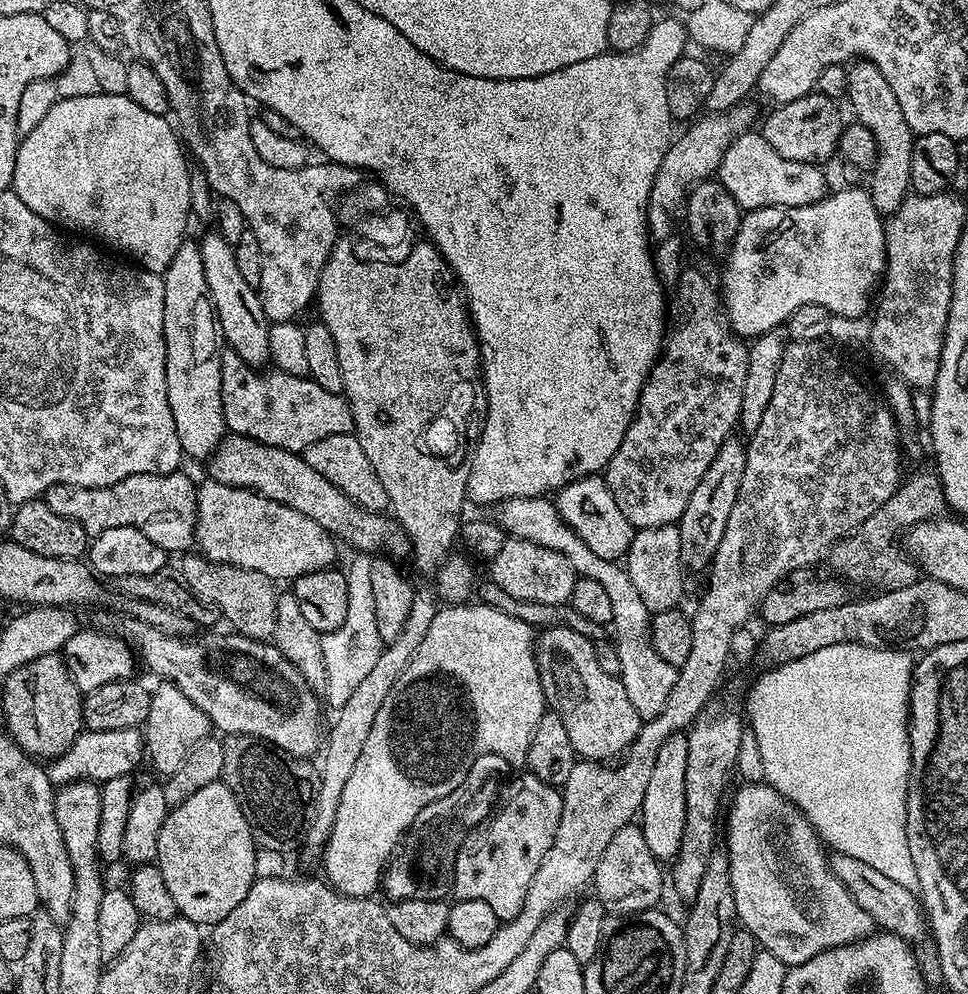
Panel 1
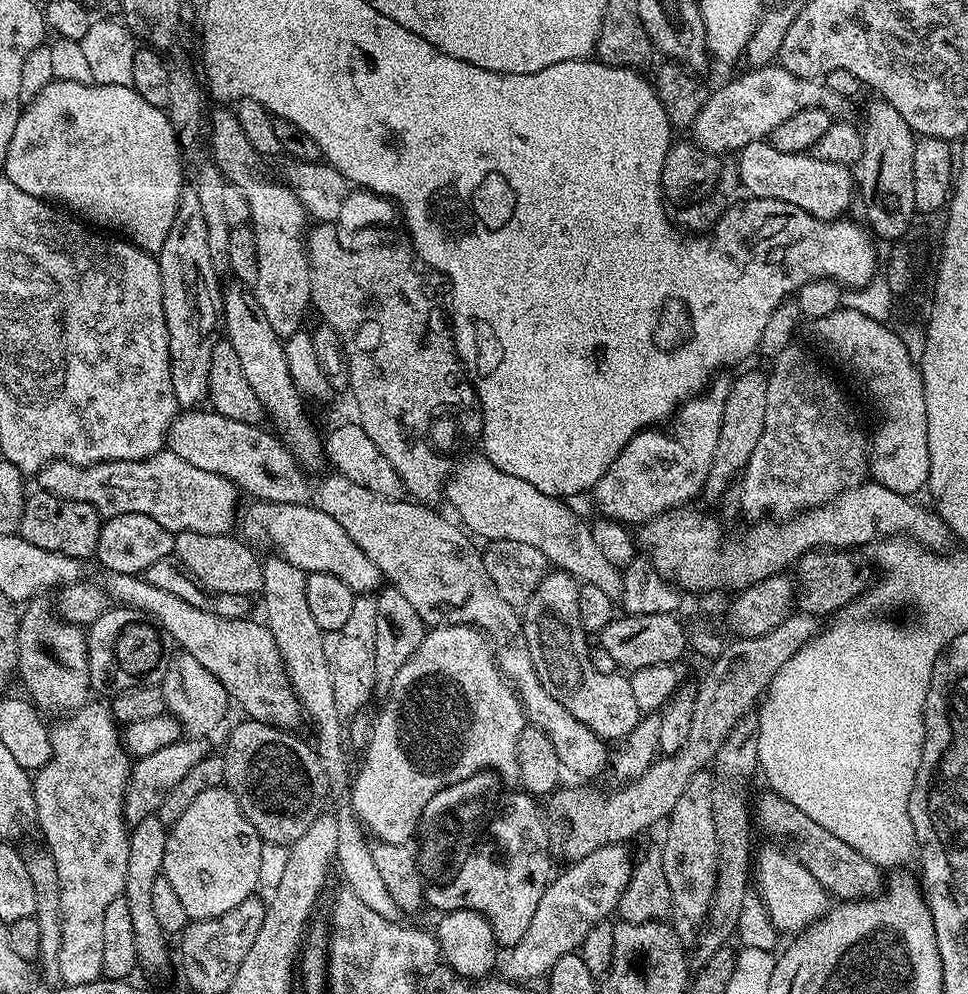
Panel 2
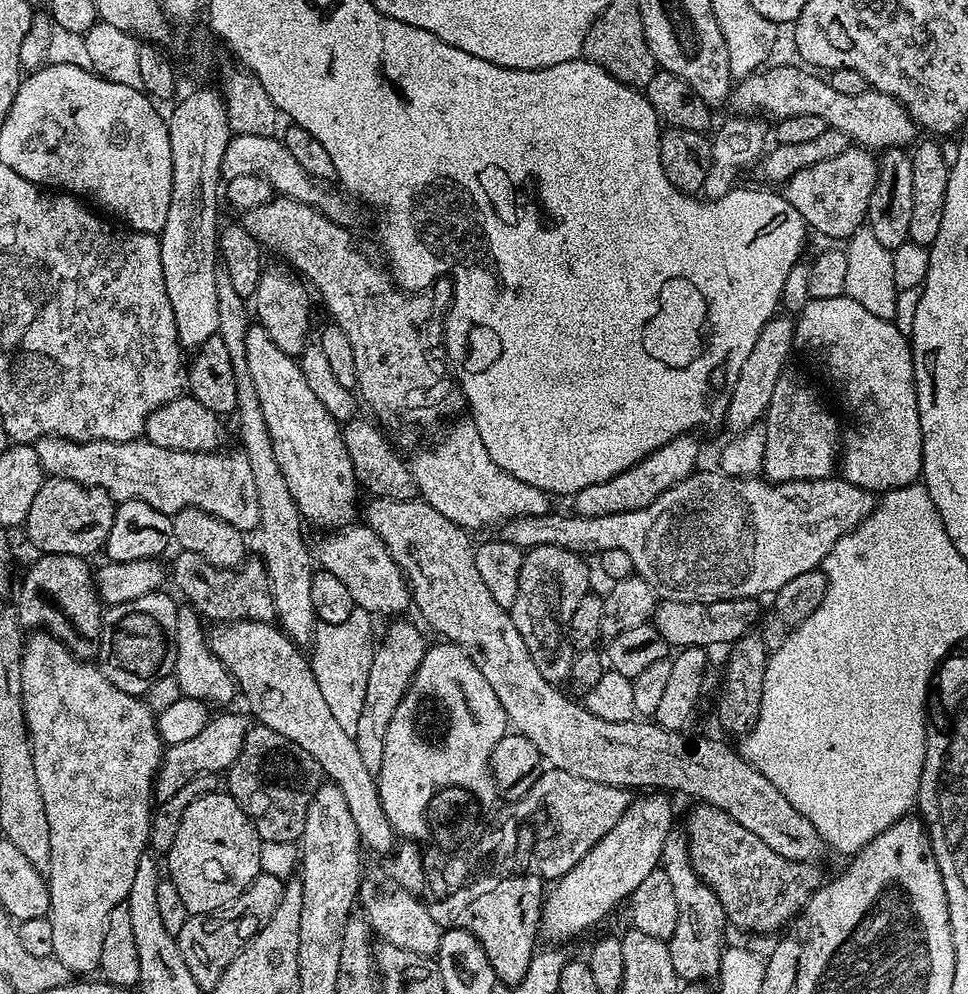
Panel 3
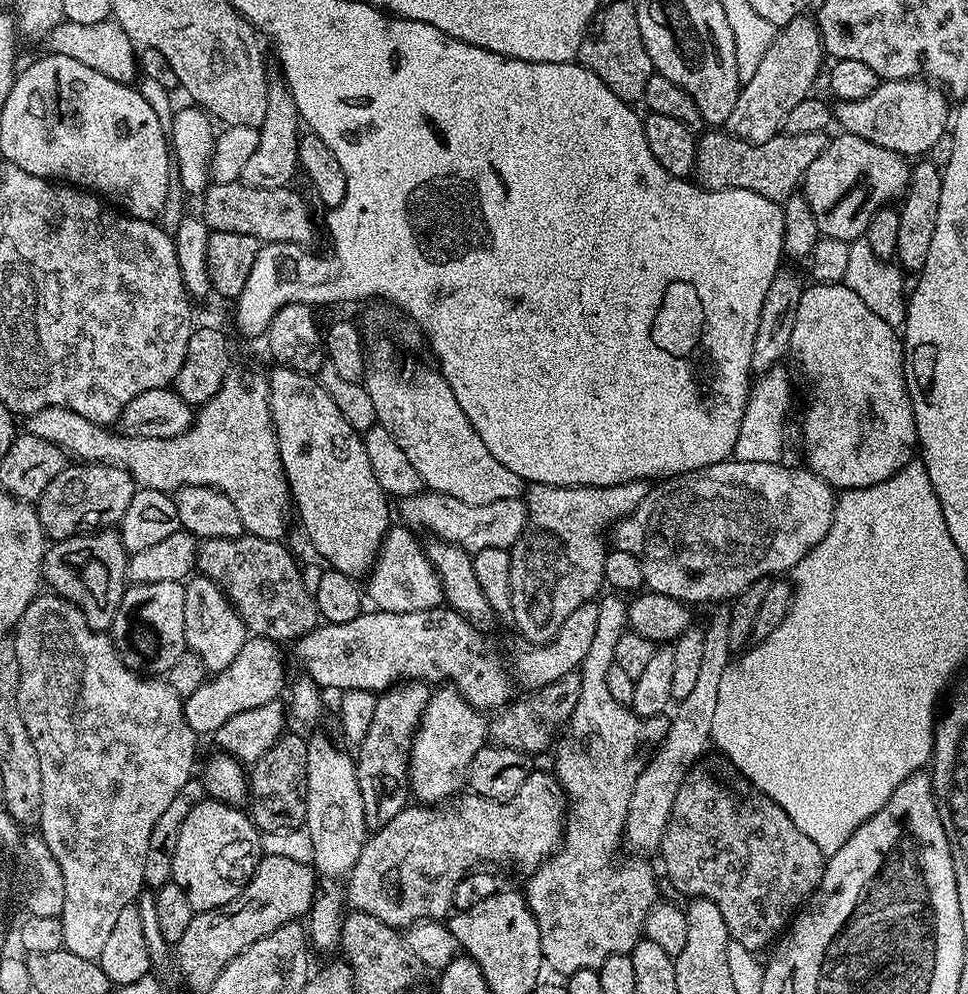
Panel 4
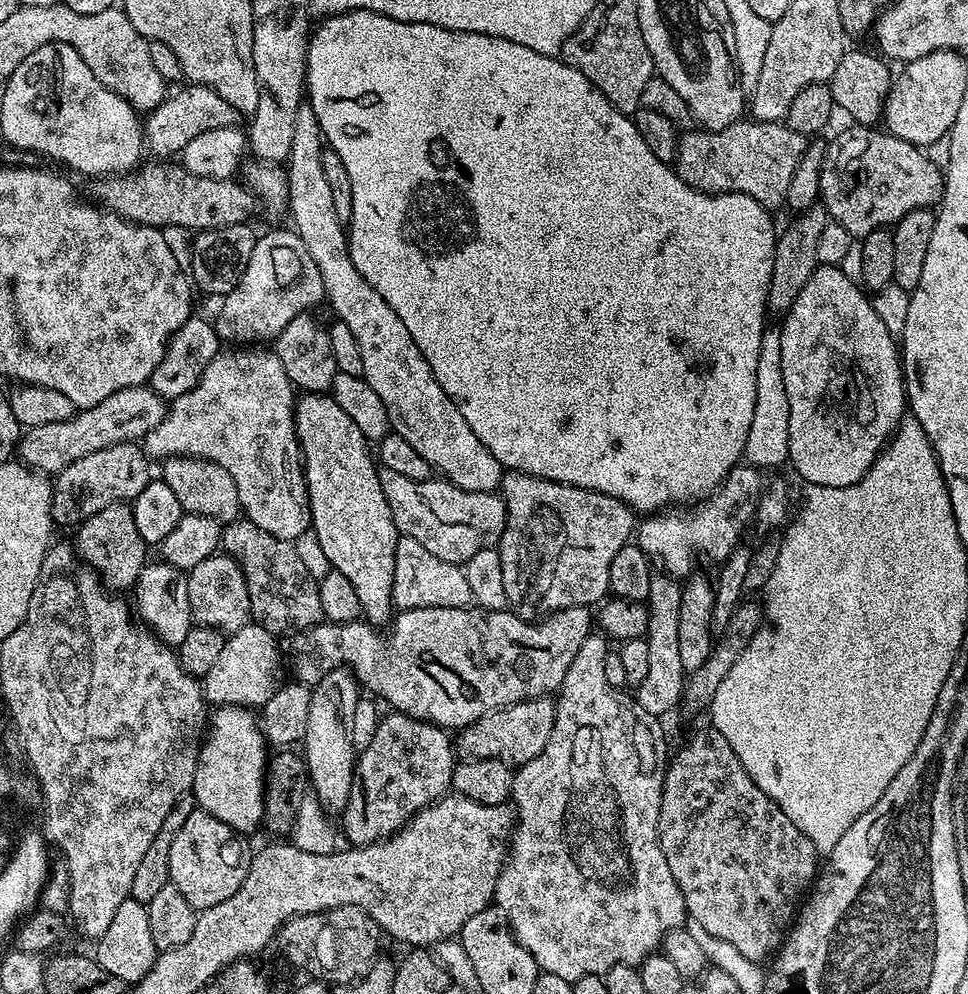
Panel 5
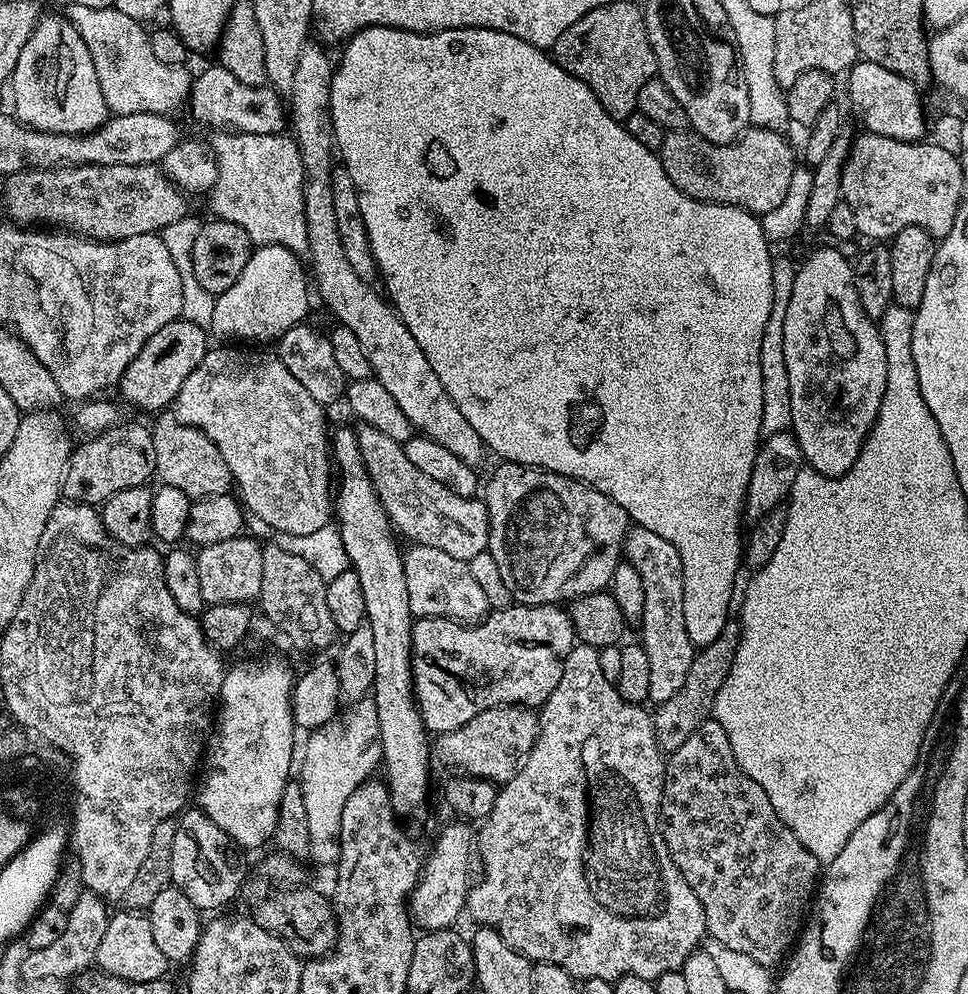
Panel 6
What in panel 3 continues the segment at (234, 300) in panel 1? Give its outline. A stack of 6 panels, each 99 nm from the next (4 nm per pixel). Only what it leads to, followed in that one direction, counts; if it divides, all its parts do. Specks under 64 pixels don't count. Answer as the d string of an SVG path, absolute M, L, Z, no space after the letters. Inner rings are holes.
M258 322L249 323L246 330L246 366L250 366L250 378L254 378L274 458L303 519L309 525L328 528L324 530L349 527L356 516L358 481L354 462L350 462L346 450L341 421L334 419L314 390L310 390L297 357L278 350Z

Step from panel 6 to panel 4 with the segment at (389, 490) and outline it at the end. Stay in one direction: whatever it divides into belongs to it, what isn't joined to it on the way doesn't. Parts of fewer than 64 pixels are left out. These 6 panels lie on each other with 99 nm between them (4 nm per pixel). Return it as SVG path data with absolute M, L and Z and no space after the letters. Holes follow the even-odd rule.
M425 490L417 496L405 496L399 501L400 516L405 525L421 533L429 532L437 541L456 544L469 554L482 550L511 549L519 542L528 526L528 506L523 499L488 502L486 506L466 506L458 498L450 498L441 492Z

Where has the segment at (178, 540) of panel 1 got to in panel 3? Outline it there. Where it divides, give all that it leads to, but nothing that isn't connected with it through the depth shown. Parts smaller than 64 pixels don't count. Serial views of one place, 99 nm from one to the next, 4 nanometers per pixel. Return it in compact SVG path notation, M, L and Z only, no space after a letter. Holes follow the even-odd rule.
M45 438L36 441L34 447L38 462L49 477L105 488L113 498L145 500L154 510L162 510L170 517L184 508L200 508L245 534L259 524L257 487L243 451L179 452L154 446L143 438L130 442Z

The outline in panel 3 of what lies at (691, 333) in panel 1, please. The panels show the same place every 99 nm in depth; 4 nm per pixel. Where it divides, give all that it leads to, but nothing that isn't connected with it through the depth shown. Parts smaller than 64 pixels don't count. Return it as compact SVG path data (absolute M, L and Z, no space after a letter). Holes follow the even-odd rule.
M692 434L676 436L655 452L649 452L646 458L642 458L634 466L622 470L622 474L606 482L598 482L594 486L586 486L582 491L575 493L575 511L582 516L601 516L642 510L642 506L650 506L650 502L654 502L658 494L670 490L670 486L682 482L697 471L696 459L700 456L700 444L696 438Z

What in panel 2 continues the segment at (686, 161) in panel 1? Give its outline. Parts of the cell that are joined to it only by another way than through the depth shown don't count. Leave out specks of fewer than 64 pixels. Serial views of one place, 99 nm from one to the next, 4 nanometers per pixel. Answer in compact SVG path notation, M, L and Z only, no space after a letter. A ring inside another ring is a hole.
M779 66L751 68L745 73L709 95L706 106L702 106L702 114L698 114L690 129L695 143L707 152L739 153L750 142L768 140L772 132L778 130L786 118L798 114L798 110L821 108L829 114L840 114L836 112L842 111L846 104L845 97L834 94L834 90L830 90L820 78L802 78Z

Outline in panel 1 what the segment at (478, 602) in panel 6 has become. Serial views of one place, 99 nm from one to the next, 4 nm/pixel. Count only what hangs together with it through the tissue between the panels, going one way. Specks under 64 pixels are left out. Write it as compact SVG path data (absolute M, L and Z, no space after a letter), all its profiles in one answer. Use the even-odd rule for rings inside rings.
M213 479L207 483L201 483L196 494L194 544L212 563L254 570L275 582L294 582L302 574L317 572L337 563L337 541L318 526L316 520L298 514L298 510L282 502L274 502L253 492L251 488L231 488Z

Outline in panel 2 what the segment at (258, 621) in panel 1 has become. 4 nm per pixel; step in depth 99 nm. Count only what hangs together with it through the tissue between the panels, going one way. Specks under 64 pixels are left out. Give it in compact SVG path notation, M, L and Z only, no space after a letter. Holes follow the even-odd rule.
M177 532L174 536L174 554L184 565L185 572L200 586L217 595L243 595L257 593L263 582L261 557L256 557L247 543L234 536L225 534L198 534L197 532Z

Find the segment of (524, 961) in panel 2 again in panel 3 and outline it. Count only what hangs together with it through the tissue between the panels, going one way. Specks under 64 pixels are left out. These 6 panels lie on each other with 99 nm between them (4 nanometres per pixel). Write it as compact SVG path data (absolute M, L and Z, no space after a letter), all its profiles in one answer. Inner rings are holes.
M644 794L641 800L633 799L628 809L622 814L618 826L606 834L606 838L599 840L591 850L570 870L561 880L551 885L550 891L544 897L544 911L540 914L540 930L543 939L564 940L567 936L580 936L587 928L595 926L599 920L604 920L620 903L627 901L638 885L655 868L661 867L660 855L662 846L666 846L666 834L674 831L672 824L672 804L664 794Z

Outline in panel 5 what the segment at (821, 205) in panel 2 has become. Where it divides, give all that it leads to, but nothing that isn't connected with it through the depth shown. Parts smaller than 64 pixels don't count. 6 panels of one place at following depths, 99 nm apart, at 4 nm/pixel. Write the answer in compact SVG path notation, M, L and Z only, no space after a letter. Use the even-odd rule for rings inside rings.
M848 126L828 144L820 175L819 203L835 223L846 226L853 238L869 236L874 230L895 226L910 210L932 208L944 196L944 172L927 156L927 151L876 126Z

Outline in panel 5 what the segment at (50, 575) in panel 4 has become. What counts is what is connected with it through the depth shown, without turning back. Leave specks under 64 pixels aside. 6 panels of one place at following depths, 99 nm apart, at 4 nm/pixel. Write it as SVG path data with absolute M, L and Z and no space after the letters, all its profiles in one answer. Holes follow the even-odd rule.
M131 503L111 504L90 519L83 521L75 529L74 548L81 561L95 570L102 577L109 589L131 589L140 576L146 561L149 559L149 545L144 543L142 534L138 534L138 525L134 522Z

